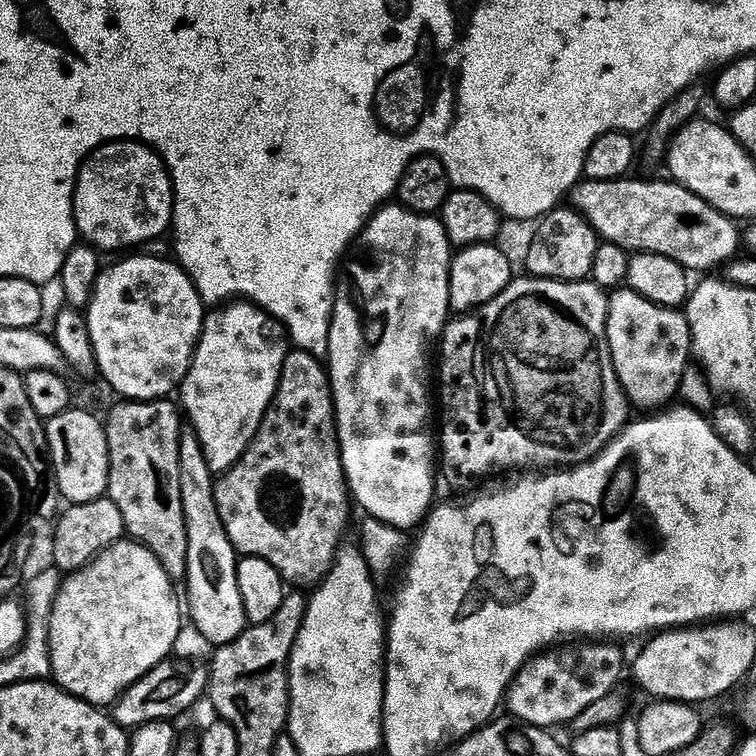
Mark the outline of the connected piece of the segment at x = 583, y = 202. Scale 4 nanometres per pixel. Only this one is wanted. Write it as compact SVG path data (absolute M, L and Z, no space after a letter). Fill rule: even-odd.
M611 180L610 182L581 182L571 193L571 207L587 220L601 241L627 248L629 253L662 254L678 262L689 273L708 272L711 268L723 269L741 255L742 232L736 229L737 221L717 208L711 208L702 198L686 191L681 184L664 180Z

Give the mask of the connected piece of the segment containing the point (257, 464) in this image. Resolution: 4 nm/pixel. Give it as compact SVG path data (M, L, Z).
M292 350L287 353L284 357L284 365L280 371L280 385L276 388L276 396L272 400L272 406L269 408L268 413L264 416L263 422L260 424L260 430L256 433L256 437L249 444L248 449L244 452L244 456L237 461L236 465L232 467L229 472L223 473L219 477L218 483L215 485L216 490L216 505L220 511L220 521L224 523L224 529L226 534L230 538L230 542L236 547L237 553L241 557L246 556L257 556L262 558L266 562L270 562L270 566L274 566L274 570L278 570L278 574L283 578L285 585L292 586L292 584L312 584L315 585L317 582L324 579L328 575L330 569L332 569L332 564L336 561L336 552L342 547L342 541L344 535L348 532L348 504L350 505L350 493L348 490L348 477L344 475L344 463L340 461L340 442L336 434L336 404L332 401L332 381L328 378L327 367L317 357L311 356L309 352L302 352L299 350Z

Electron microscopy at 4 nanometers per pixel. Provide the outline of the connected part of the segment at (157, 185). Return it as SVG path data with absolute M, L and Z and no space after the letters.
M113 142L96 149L80 166L80 176L76 180L74 214L76 231L87 243L101 253L116 252L119 248L136 250L139 244L148 244L172 227L172 175L164 165L164 160L154 149L139 142Z

